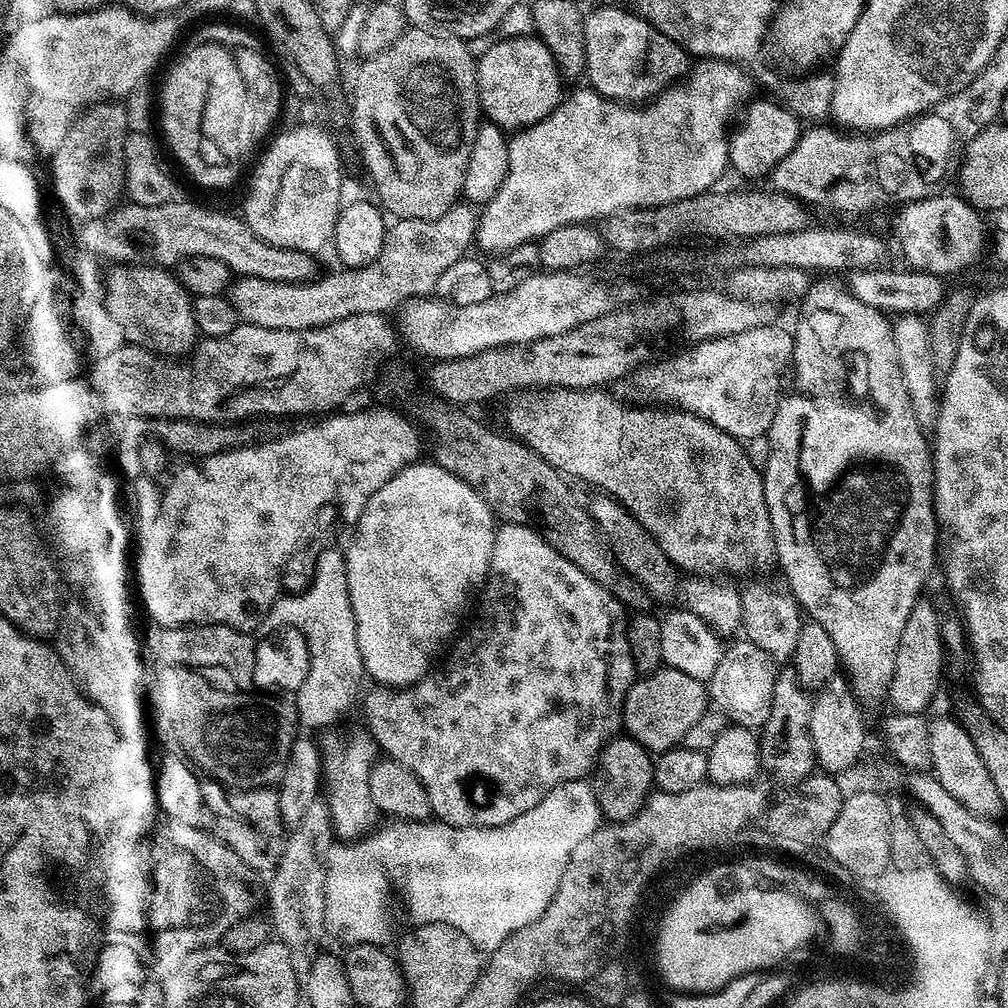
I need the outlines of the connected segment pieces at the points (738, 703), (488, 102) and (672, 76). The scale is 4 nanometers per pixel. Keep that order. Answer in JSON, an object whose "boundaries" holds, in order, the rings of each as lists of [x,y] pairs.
{"boundaries":[[[[743,638],[723,649],[718,662],[718,670],[706,682],[711,707],[727,716],[736,726],[756,726],[768,716],[774,698],[774,686],[778,675],[777,661],[766,654],[766,650],[758,650],[754,642]]],[[[527,35],[500,40],[478,56],[476,81],[480,107],[491,123],[505,130],[529,128],[542,122],[542,118],[551,114],[562,99],[562,77],[550,50],[546,50],[539,36]]],[[[596,8],[585,15],[586,80],[599,96],[607,100],[646,102],[687,71],[690,57],[650,21],[625,8]]]]}

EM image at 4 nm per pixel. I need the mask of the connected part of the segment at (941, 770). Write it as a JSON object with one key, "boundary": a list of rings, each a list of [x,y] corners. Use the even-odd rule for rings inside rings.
{"boundary":[[[940,718],[929,725],[931,730],[931,758],[932,772],[936,780],[958,802],[966,806],[971,813],[984,820],[995,821],[1005,810],[1006,806],[998,794],[998,786],[994,785],[994,780],[990,778],[986,764],[982,762],[981,755],[974,747],[973,739],[966,734],[959,723],[953,718]]]}

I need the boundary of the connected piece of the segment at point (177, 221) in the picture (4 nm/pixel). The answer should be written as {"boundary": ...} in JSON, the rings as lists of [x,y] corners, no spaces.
{"boundary":[[[173,202],[147,208],[141,204],[124,203],[113,208],[107,216],[83,221],[79,225],[79,247],[101,261],[113,260],[113,265],[128,266],[135,261],[132,259],[143,246],[144,239],[148,239],[152,256],[156,259],[153,261],[160,266],[179,265],[188,256],[213,256],[218,258],[218,262],[226,262],[226,266],[237,277],[253,276],[287,284],[307,284],[317,279],[317,257],[313,253],[271,244],[262,239],[239,215],[215,212],[200,204]]]}

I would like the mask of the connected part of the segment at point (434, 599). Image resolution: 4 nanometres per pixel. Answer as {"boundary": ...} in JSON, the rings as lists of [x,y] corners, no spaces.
{"boundary":[[[417,462],[407,465],[386,486],[382,486],[366,502],[364,511],[360,513],[359,520],[355,521],[356,537],[352,545],[346,548],[348,562],[348,589],[350,600],[354,610],[356,633],[358,634],[358,646],[364,658],[364,671],[369,677],[373,676],[375,683],[380,686],[401,688],[410,684],[417,684],[423,676],[427,676],[433,667],[432,659],[440,648],[443,640],[448,640],[456,632],[464,611],[473,603],[474,597],[483,589],[485,580],[488,579],[488,567],[492,557],[492,547],[496,544],[497,521],[494,513],[486,501],[472,489],[469,484],[462,482],[454,474],[450,474],[445,468],[441,468],[435,462]]]}

